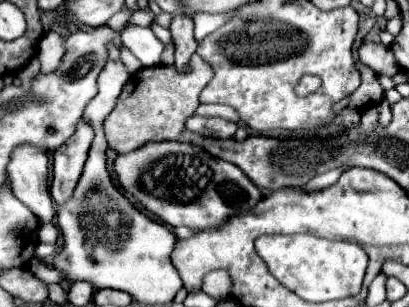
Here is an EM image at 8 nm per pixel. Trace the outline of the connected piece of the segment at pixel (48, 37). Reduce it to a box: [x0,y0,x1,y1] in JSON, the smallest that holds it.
[37,32,63,72]

